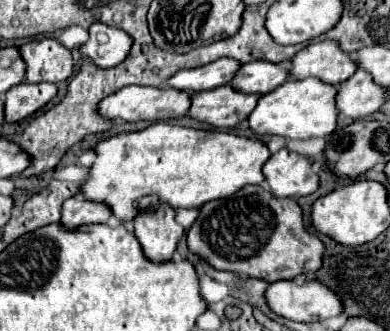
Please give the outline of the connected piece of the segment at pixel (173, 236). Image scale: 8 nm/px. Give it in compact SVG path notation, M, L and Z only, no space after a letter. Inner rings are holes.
M159 197L139 199L135 237L151 261L171 259L183 233L185 229L175 221L175 209L171 205L161 203Z

